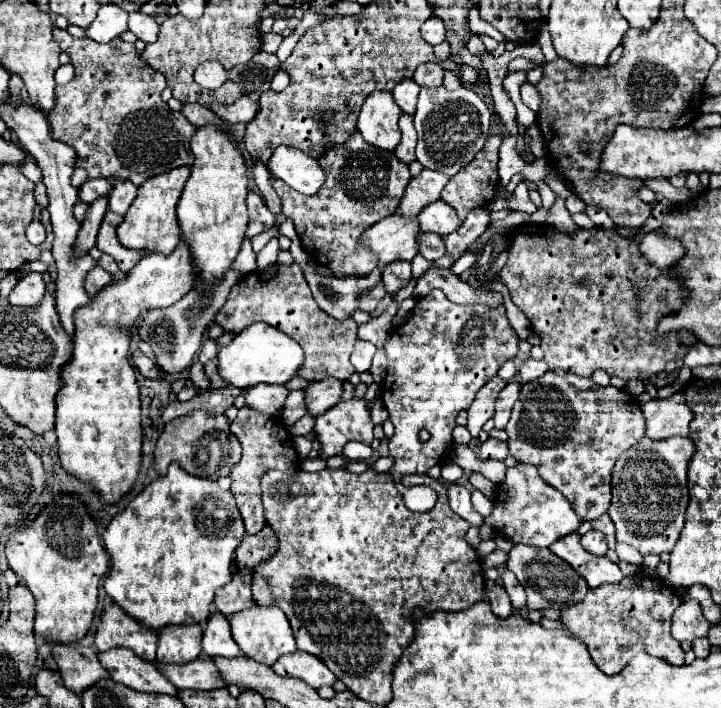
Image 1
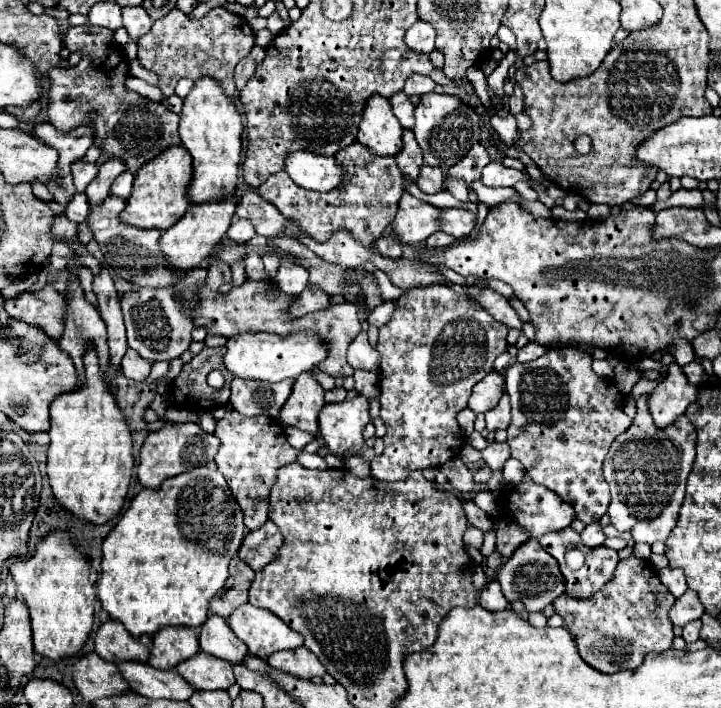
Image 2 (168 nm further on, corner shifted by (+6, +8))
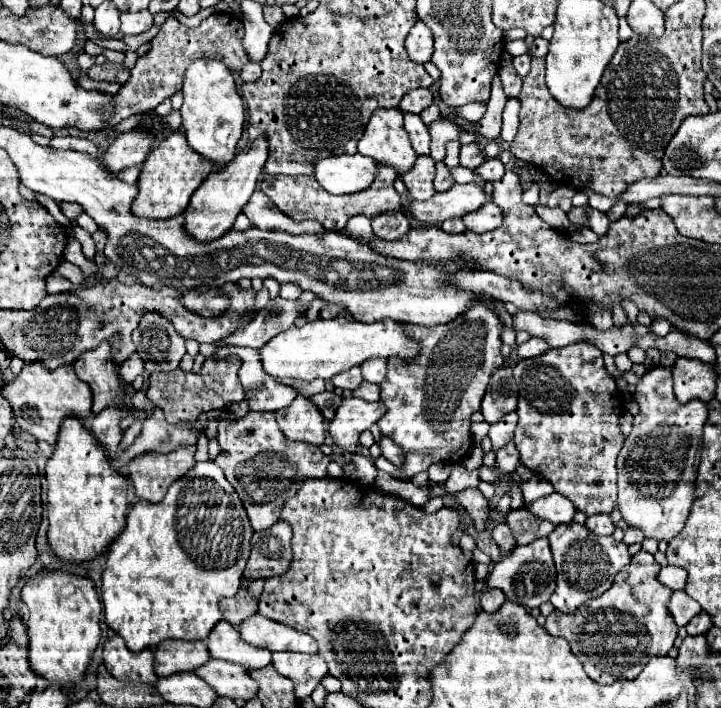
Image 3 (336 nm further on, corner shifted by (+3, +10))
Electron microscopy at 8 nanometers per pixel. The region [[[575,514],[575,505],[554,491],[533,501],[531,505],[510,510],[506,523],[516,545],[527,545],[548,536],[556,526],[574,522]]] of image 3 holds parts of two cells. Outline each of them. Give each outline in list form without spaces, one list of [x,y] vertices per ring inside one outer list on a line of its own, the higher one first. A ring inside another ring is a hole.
[[[555,491],[533,501],[526,507],[531,511],[531,514],[538,516],[541,520],[548,520],[555,527],[574,522],[573,516],[576,514],[575,505]]]
[[[526,506],[512,509],[506,515],[506,523],[509,526],[516,545],[527,545],[541,537],[546,537],[555,529],[555,525],[548,520],[541,520],[531,514]]]

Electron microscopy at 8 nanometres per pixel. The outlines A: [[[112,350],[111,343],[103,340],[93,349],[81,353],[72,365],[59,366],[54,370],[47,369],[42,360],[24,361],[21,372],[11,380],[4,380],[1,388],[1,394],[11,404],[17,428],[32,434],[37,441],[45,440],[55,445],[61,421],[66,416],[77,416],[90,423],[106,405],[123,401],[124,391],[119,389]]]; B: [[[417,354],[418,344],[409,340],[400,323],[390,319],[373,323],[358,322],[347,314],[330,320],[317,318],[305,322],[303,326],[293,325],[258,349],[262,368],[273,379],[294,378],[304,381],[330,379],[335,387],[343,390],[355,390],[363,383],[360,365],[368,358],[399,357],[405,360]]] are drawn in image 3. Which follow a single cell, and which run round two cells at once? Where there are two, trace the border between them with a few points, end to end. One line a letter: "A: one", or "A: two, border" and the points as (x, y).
A: two, border (72, 365), (74, 373), (88, 385), (91, 393), (91, 408), (86, 419), (87, 421)
B: two, border (359, 365), (349, 367), (329, 378)

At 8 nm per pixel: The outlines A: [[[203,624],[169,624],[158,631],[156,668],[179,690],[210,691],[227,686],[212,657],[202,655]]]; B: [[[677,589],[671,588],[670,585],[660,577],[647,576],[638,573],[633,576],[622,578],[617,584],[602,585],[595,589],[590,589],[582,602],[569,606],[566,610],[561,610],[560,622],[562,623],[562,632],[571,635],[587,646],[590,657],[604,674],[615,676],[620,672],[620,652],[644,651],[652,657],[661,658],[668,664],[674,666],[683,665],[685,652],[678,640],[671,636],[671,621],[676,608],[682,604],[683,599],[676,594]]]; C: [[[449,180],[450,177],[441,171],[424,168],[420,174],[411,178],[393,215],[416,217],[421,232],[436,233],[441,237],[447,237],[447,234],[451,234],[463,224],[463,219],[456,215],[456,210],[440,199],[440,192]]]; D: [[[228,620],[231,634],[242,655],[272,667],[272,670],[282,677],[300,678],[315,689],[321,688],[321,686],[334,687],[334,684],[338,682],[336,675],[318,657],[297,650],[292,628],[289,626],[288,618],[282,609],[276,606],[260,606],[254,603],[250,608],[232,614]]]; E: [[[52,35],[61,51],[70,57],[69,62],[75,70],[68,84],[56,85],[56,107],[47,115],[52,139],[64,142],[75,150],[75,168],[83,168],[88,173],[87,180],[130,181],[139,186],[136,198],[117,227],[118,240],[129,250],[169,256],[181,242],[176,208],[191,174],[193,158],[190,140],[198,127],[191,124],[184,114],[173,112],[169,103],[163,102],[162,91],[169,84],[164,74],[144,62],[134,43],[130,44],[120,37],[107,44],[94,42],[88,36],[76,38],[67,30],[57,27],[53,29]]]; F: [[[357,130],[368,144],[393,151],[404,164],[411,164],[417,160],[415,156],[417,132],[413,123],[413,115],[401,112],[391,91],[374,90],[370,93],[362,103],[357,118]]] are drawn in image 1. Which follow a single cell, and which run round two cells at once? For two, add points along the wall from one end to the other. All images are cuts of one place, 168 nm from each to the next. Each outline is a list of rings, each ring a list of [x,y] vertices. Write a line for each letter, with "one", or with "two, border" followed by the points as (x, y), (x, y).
A: two, border (202, 655), (182, 664), (157, 662)
B: one
C: two, border (439, 199), (430, 201), (416, 216)
D: two, border (296, 648), (294, 651), (279, 657), (270, 666)
E: two, border (190, 167), (181, 165), (153, 175), (146, 179), (139, 187)
F: two, border (401, 112), (397, 119), (400, 138), (398, 145), (392, 150)

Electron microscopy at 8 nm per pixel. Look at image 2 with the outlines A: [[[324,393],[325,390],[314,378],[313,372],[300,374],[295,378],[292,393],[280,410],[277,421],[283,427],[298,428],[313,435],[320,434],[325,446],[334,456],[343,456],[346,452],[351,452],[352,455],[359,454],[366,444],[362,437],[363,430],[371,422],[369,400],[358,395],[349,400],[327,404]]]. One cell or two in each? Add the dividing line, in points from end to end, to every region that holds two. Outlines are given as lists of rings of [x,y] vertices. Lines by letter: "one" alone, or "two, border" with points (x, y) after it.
A: two, border (325, 403), (317, 415), (319, 433)

